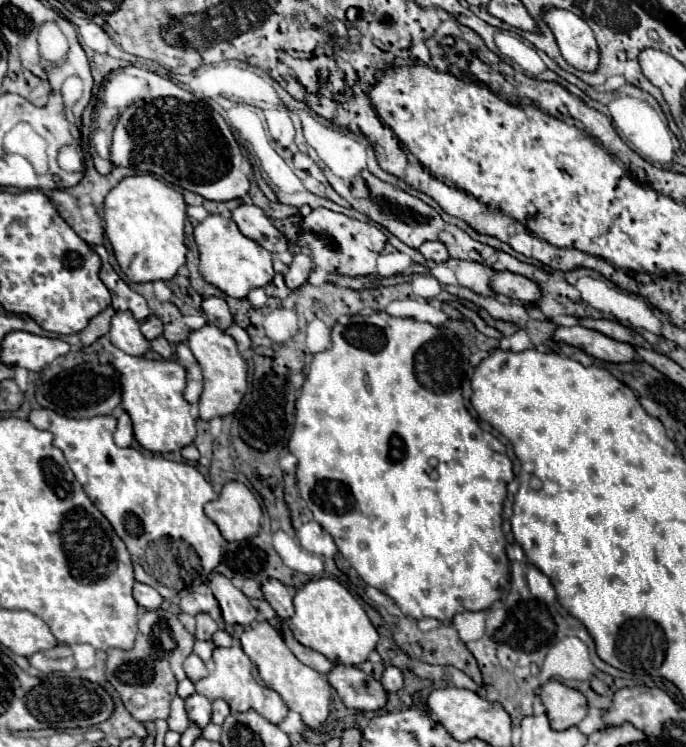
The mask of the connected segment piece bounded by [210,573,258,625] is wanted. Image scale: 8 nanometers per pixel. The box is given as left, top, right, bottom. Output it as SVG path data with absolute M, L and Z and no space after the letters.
M216 573L210 581L210 589L214 591L214 597L220 603L226 623L250 625L258 619L258 611L252 607L250 599L238 587L234 587L226 575Z

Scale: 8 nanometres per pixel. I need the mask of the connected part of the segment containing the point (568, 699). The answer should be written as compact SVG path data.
M548 681L542 687L540 699L546 705L550 725L556 731L578 725L588 715L588 699L580 691L566 687L560 681Z

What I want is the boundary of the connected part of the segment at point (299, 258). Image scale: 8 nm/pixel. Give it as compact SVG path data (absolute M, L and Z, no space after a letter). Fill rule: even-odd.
M302 253L294 255L294 261L290 263L288 273L284 275L286 285L288 285L292 291L294 291L294 289L298 289L300 285L304 285L304 283L308 281L310 269L312 269L312 261L310 261L310 257L308 257L308 255L302 255Z

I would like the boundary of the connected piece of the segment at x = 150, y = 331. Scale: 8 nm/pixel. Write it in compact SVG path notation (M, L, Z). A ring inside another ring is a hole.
M150 315L144 323L142 323L142 335L148 339L148 341L154 341L162 335L164 327L162 327L162 321L156 317L156 315Z

